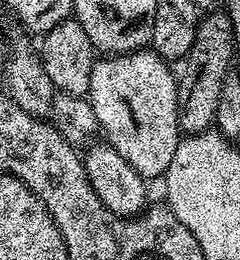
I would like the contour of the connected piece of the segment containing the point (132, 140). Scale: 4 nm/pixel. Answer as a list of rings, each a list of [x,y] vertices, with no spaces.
[[[141,49],[138,51],[127,51],[125,55],[108,55],[100,57],[93,62],[92,72],[90,73],[90,85],[88,95],[96,114],[96,122],[99,130],[104,135],[108,146],[113,147],[126,161],[130,161],[138,174],[146,181],[152,179],[159,180],[167,171],[170,161],[174,157],[176,144],[182,138],[182,132],[177,127],[176,118],[176,91],[177,76],[172,76],[172,71],[167,62],[161,59],[155,51],[151,49]]]

